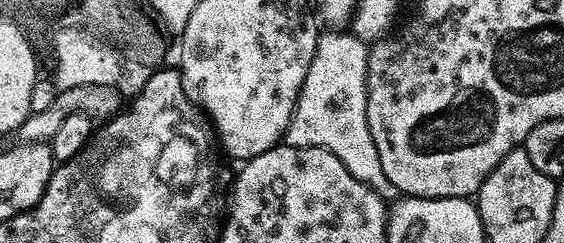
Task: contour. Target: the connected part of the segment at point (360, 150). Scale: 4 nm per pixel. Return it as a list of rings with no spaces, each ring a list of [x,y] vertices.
[[[352,33],[324,34],[316,40],[314,61],[310,61],[306,81],[296,102],[296,111],[292,114],[288,130],[284,133],[283,142],[290,147],[321,147],[334,153],[334,157],[338,157],[338,161],[346,165],[346,169],[356,180],[365,183],[373,192],[380,191],[383,187],[387,188],[389,182],[386,173],[382,173],[382,157],[378,157],[378,149],[374,145],[374,137],[370,137],[366,121],[365,97],[368,90],[364,81],[368,76],[368,47],[365,40],[357,39]]]

